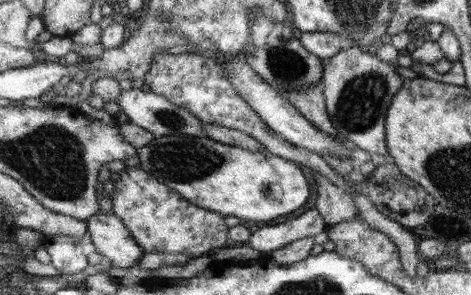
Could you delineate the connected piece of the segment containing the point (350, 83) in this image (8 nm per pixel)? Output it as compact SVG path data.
M348 45L334 58L323 62L324 96L338 137L351 140L371 155L389 155L386 116L396 94L404 88L404 77L396 72L398 65L382 62L374 52L366 54L360 48Z

